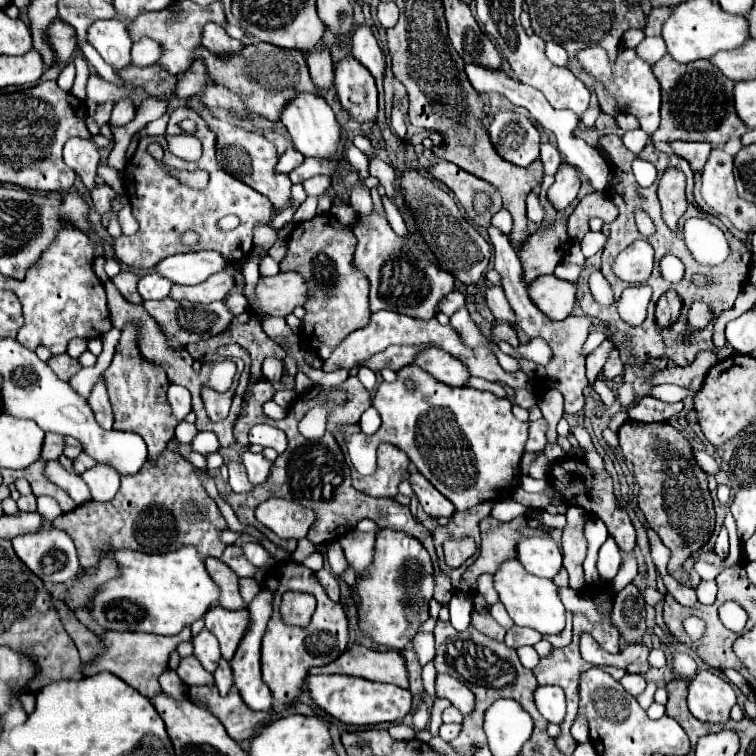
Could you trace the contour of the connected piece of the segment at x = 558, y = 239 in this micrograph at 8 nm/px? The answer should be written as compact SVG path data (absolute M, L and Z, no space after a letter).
M555 220L549 226L539 226L519 250L525 282L533 282L543 274L553 274L555 266L563 260L571 244L573 240L569 238L567 226L561 220Z

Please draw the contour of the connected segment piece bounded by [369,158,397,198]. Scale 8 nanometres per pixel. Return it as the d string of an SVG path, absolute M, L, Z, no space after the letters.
M373 158L371 162L369 162L369 176L375 176L377 180L379 180L379 184L385 184L385 190L387 190L387 196L389 198L395 198L395 194L397 194L397 188L395 188L395 172L393 172L393 168L387 164L387 162L383 162L381 158Z

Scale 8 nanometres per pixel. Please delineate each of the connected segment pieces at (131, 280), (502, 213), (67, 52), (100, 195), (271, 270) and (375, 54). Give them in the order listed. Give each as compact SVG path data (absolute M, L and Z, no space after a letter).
M121 270L115 278L113 278L113 282L115 282L115 286L119 288L119 292L129 300L129 302L133 302L133 304L143 304L143 298L141 298L141 294L137 292L137 282L139 282L139 274L135 274L135 272L131 272L131 270Z
M501 208L497 214L493 214L491 224L497 226L499 230L503 230L503 234L509 234L511 232L511 226L513 226L513 220L511 220L511 214L505 208Z
M55 20L47 34L49 34L49 44L53 46L53 50L57 50L57 66L61 68L77 48L75 28L61 20Z
M109 184L97 186L97 190L91 194L93 206L95 206L95 210L97 210L103 218L109 216L109 212L111 212L111 202L115 200L115 196L117 196L117 194L113 192L113 188L111 188Z
M266 255L259 266L261 276L274 276L280 272L279 263Z
M363 22L355 28L355 34L351 38L351 54L375 76L375 78L383 78L385 74L385 56L383 50L379 48L375 34L371 32L371 28Z

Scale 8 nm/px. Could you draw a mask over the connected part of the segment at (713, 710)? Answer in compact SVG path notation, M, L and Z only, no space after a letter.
M699 672L689 684L689 710L701 722L727 722L729 712L735 706L735 700L735 690L719 674Z

